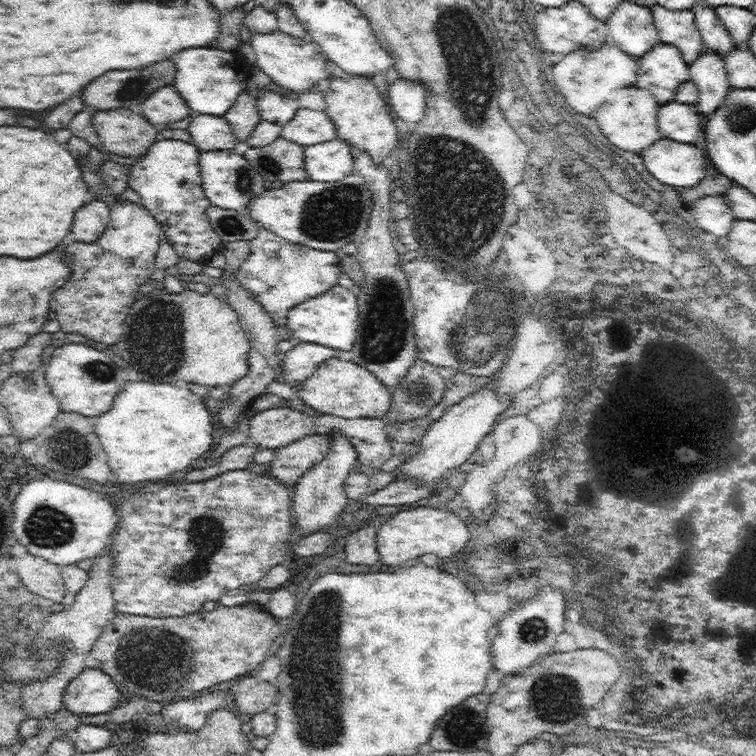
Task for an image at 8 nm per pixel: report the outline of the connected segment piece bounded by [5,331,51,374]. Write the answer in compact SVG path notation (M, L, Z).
M40 331L38 334L34 334L24 346L20 346L20 348L13 351L14 360L5 370L5 374L43 370L42 354L50 339L50 333Z

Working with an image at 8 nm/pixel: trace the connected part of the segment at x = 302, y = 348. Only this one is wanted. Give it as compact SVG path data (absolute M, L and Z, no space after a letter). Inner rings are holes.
M296 342L294 347L286 353L284 366L284 382L294 386L302 384L314 369L330 358L334 358L338 352L328 346L313 342Z

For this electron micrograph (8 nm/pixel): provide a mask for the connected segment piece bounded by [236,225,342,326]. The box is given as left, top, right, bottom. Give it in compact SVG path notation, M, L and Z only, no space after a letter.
M258 226L257 235L250 241L250 252L236 272L236 279L258 299L274 323L285 326L288 310L317 297L338 282L342 270L341 259L336 251L316 250L294 244Z

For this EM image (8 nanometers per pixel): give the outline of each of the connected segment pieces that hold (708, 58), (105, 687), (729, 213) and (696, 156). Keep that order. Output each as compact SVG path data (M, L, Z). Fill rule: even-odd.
M705 48L698 60L694 60L688 67L689 81L694 82L699 91L696 110L706 116L712 115L721 108L732 90L724 59Z
M85 668L64 691L64 708L74 715L97 715L120 704L120 691L101 668Z
M706 196L698 200L694 208L694 218L702 230L716 236L727 236L737 219L728 201L722 196Z
M664 137L646 148L645 163L654 178L670 186L696 186L708 168L696 146Z

